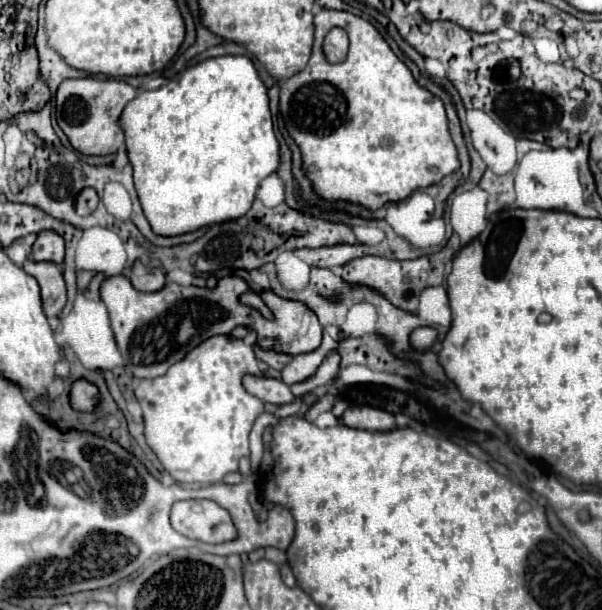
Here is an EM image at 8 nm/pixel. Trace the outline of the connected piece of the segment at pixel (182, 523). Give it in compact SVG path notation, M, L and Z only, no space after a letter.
M180 500L170 510L170 524L186 538L206 544L236 540L238 532L230 512L212 500Z

